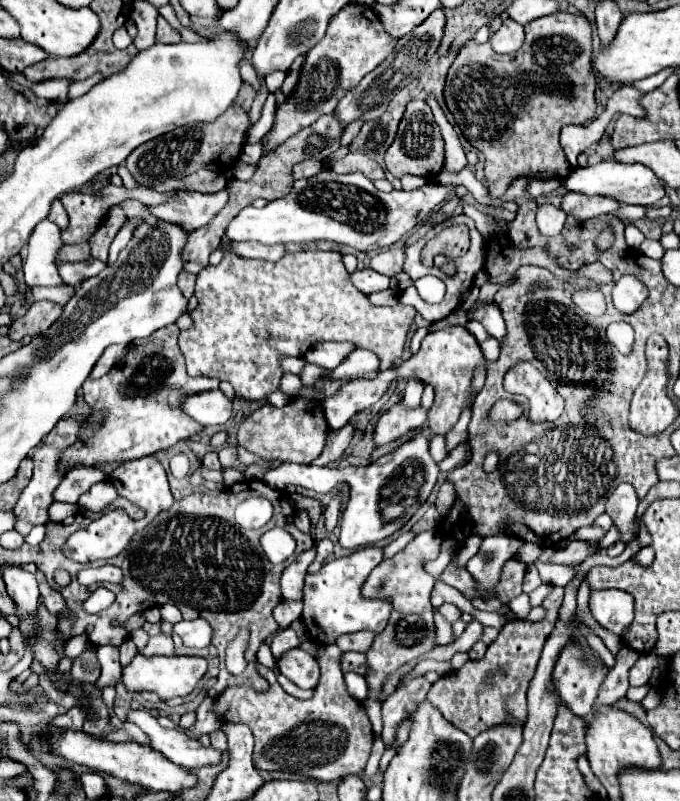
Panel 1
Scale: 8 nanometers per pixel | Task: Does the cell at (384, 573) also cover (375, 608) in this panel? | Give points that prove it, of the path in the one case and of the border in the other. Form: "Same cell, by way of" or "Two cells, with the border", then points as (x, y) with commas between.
Two cells, with the border (376, 634), (380, 634), (386, 628), (393, 609), (392, 602), (387, 597), (365, 598), (362, 595), (362, 587), (370, 573), (383, 559)

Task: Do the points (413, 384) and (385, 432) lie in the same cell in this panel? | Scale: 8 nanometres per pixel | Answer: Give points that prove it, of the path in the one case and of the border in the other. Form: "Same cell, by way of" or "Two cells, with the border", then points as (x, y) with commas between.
Two cells, with the border (401, 400), (402, 403), (404, 403), (404, 405), (411, 410), (417, 409), (421, 406)

